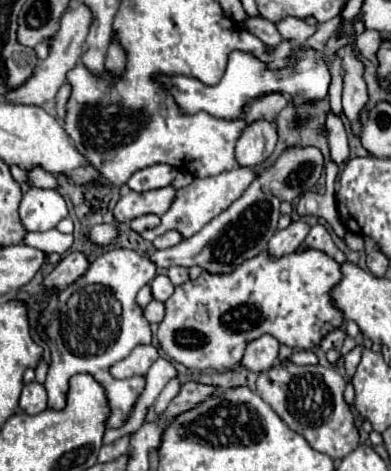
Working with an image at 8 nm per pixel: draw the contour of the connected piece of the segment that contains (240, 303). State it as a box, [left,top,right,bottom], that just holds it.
[158,249,342,371]

